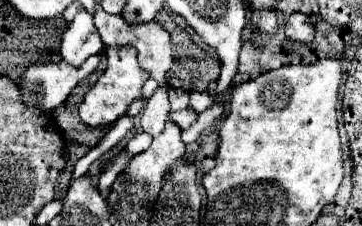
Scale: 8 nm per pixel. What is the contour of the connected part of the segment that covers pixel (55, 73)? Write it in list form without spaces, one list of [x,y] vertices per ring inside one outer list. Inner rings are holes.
[[[93,55],[80,67],[73,67],[65,61],[31,65],[25,71],[21,83],[23,101],[29,107],[41,107],[43,111],[51,113],[69,97],[69,93],[81,79],[97,69],[99,63],[100,55]]]

